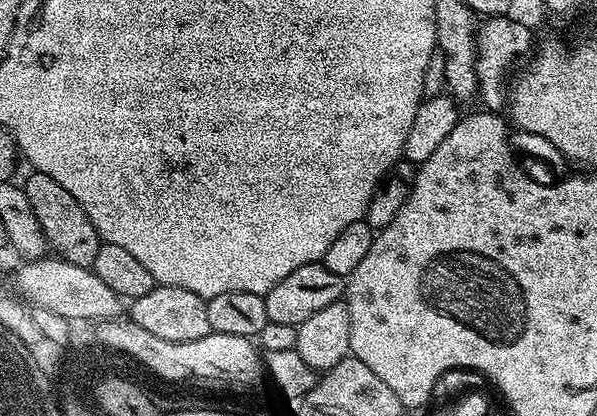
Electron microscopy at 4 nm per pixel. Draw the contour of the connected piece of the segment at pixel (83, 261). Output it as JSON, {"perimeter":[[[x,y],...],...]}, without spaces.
{"perimeter":[[[31,172],[30,178],[24,181],[24,188],[28,195],[28,203],[32,203],[32,211],[36,211],[36,219],[40,219],[40,227],[46,236],[47,246],[62,260],[72,263],[76,267],[85,269],[93,266],[96,251],[104,244],[98,236],[96,227],[92,227],[92,219],[84,215],[84,207],[56,183],[56,179],[48,179],[48,175]]]}

